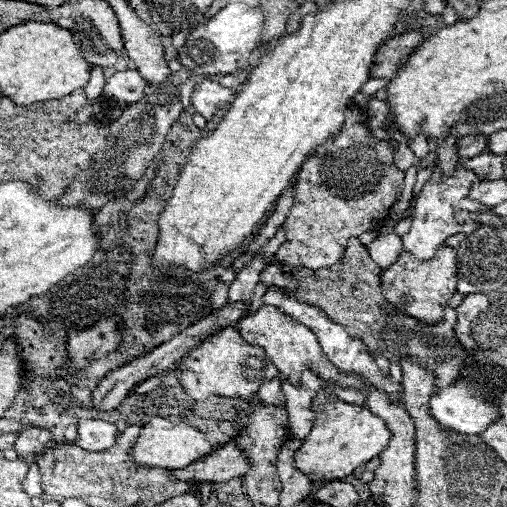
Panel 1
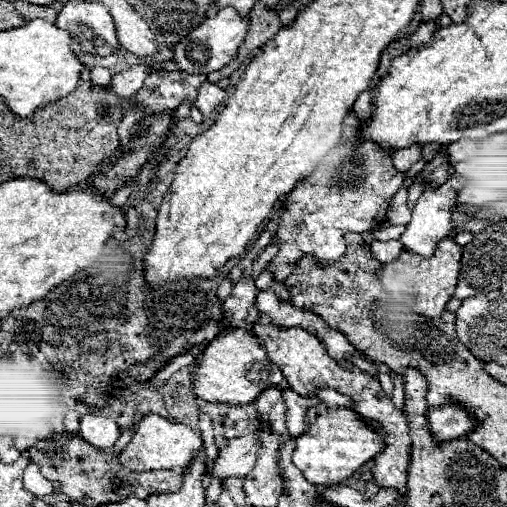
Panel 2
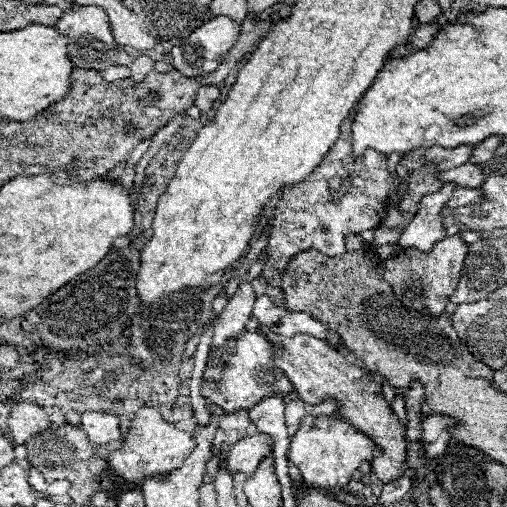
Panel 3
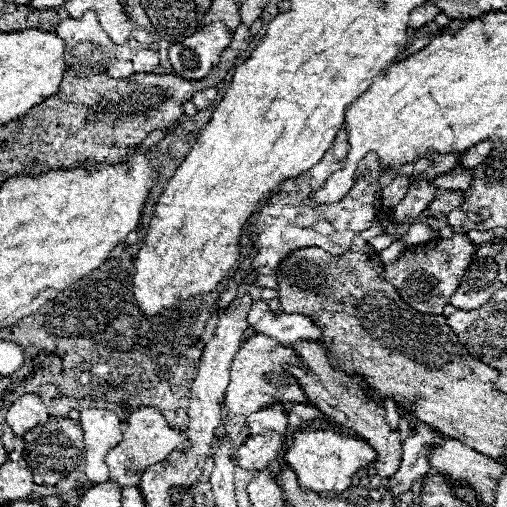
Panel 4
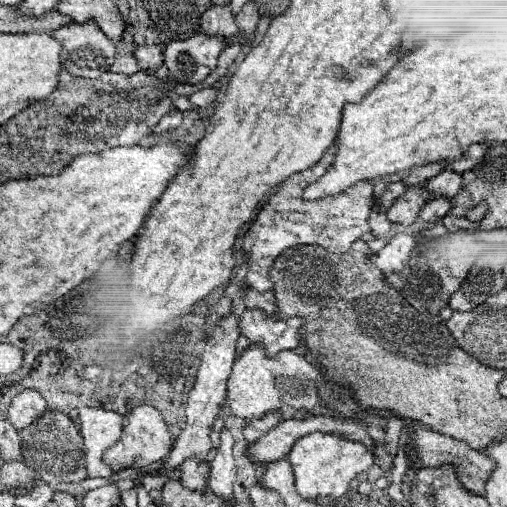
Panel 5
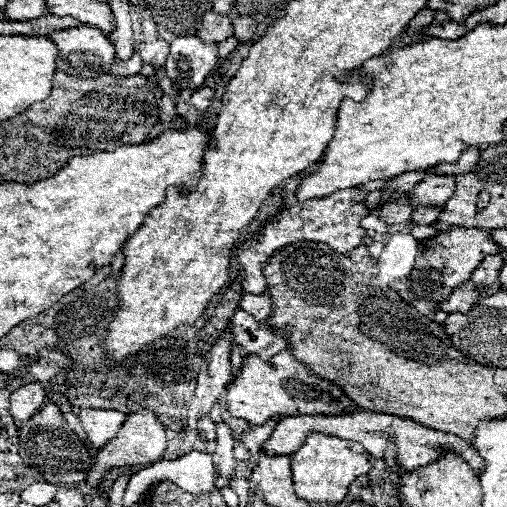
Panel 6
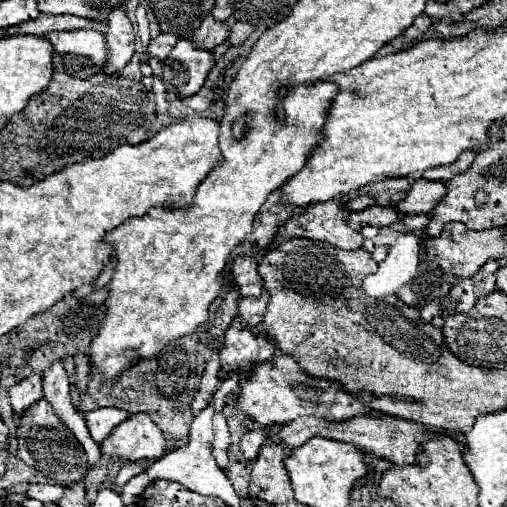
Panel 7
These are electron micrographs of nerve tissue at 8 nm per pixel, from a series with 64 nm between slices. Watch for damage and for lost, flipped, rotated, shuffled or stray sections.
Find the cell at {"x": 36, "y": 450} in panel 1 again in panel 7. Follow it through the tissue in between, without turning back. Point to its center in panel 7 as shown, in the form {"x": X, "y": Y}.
{"x": 28, "y": 392}

